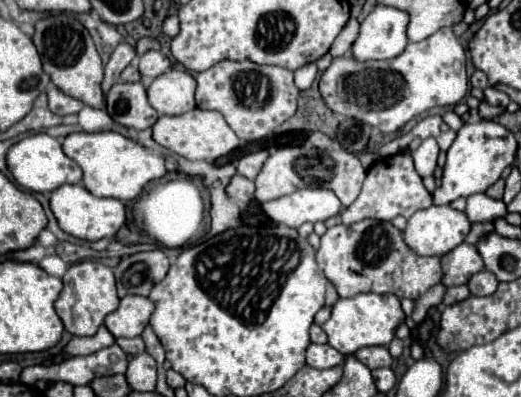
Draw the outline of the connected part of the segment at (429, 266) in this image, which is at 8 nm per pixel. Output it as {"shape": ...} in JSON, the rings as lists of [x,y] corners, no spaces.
{"shape":[[[362,219],[350,227],[330,227],[320,239],[316,261],[340,297],[354,297],[358,293],[370,291],[392,293],[400,299],[418,299],[442,279],[438,257],[422,257],[414,253],[406,245],[402,231],[398,231],[392,223],[376,219]]]}

